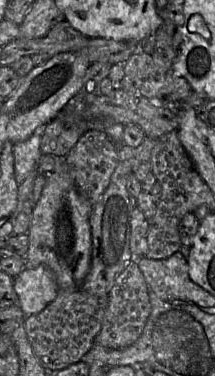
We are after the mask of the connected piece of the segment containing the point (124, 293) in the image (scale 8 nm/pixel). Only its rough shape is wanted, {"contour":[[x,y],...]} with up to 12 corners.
{"contour":[[131,259],[109,292],[94,344],[122,349],[141,335],[151,303]]}

